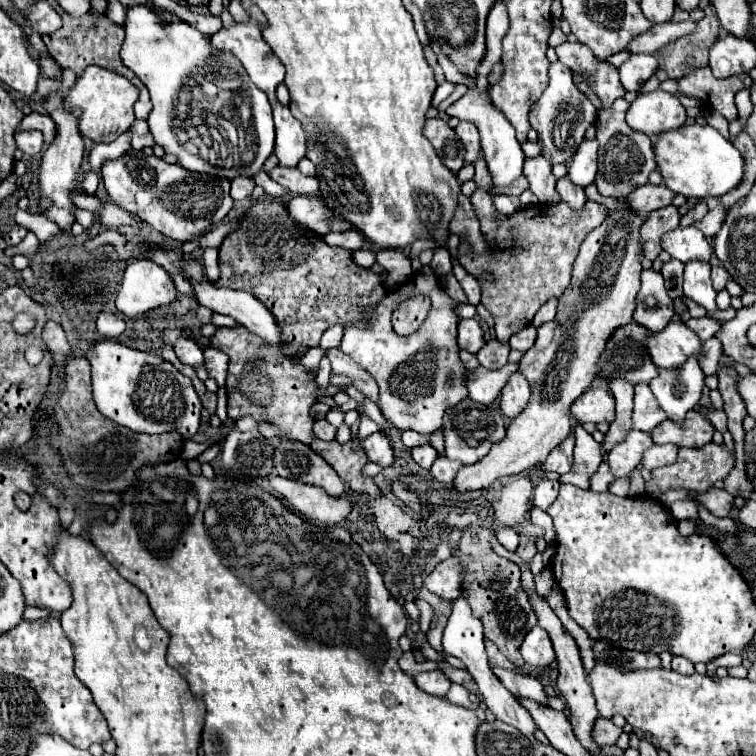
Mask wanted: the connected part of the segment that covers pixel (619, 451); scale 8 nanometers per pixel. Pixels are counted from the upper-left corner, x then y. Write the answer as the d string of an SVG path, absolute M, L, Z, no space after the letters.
M631 431L627 439L619 445L615 445L609 455L607 455L607 465L609 471L615 477L627 477L643 459L643 453L653 447L655 443L651 441L649 433L643 431Z

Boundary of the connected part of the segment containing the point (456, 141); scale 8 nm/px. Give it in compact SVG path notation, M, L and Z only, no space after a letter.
M439 117L427 119L427 123L423 127L423 135L431 141L431 145L435 147L435 151L445 167L449 167L453 173L457 173L463 167L465 147L461 143L461 139L455 135L455 131L443 119L439 119Z

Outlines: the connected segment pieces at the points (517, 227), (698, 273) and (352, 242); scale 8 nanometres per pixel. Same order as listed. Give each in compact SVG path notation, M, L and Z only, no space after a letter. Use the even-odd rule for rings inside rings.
M477 189L471 195L471 203L481 223L481 235L487 243L487 251L475 253L467 241L461 241L457 255L459 263L481 281L481 303L495 317L495 337L505 343L513 333L533 321L537 309L545 301L563 295L569 287L573 261L583 239L603 223L609 209L595 201L587 201L583 211L561 211L561 203L537 203L507 217L497 213L491 195L485 189ZM485 273L491 275L491 281L483 277Z
M693 259L691 263L685 265L683 291L685 291L685 297L697 301L711 313L711 311L717 311L717 305L715 305L717 291L713 289L709 275L711 275L711 265L699 259Z
M345 231L345 233L329 233L325 237L325 243L329 245L339 245L339 247L347 247L349 251L357 251L363 245L363 235L359 235L359 231Z

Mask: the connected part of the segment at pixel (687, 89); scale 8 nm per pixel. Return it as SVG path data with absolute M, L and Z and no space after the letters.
M699 67L687 77L679 79L679 95L691 95L701 103L713 107L715 111L723 113L727 121L735 121L737 119L737 107L733 101L735 93L751 85L753 81L747 73L731 75L727 79L715 79L711 67Z

